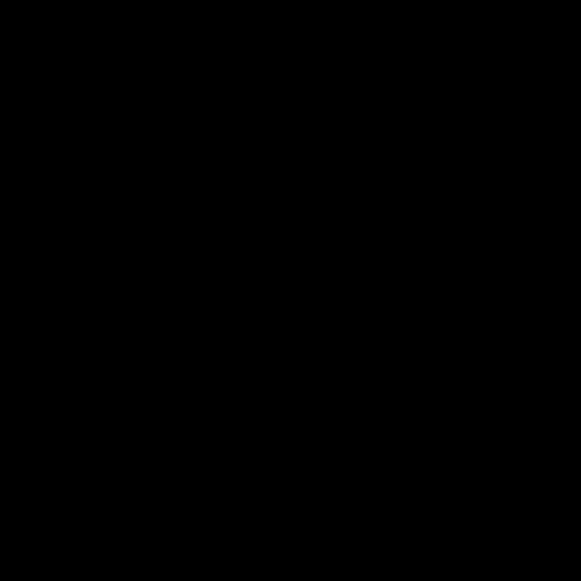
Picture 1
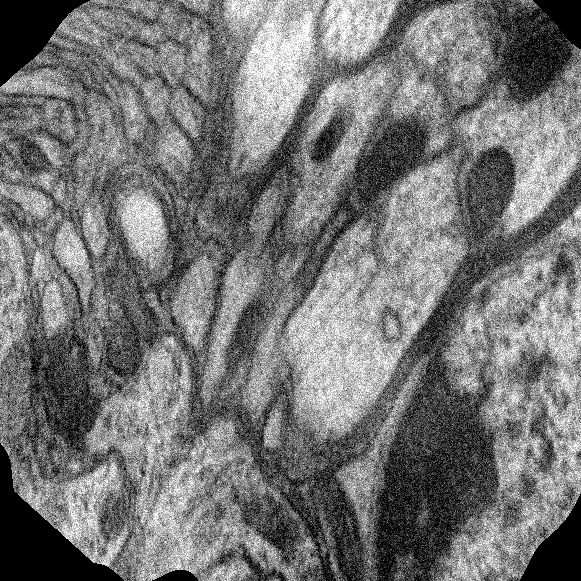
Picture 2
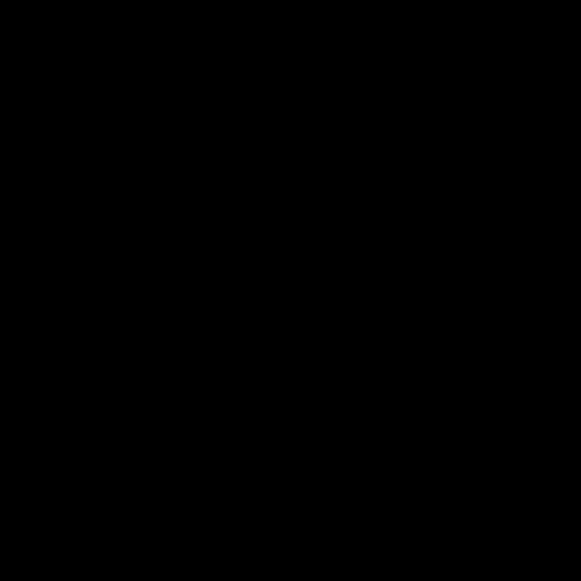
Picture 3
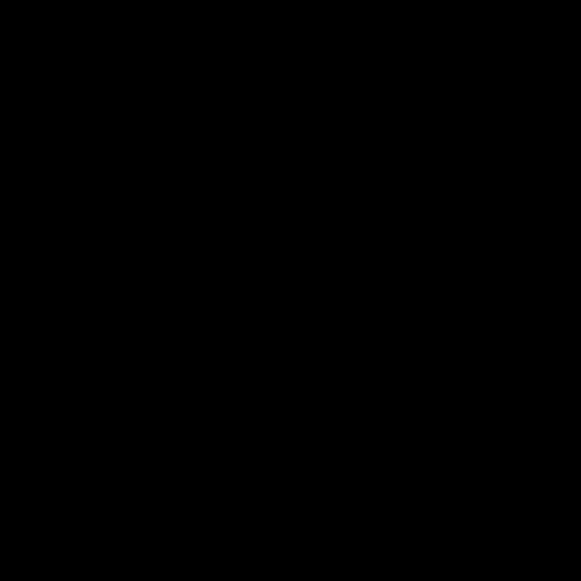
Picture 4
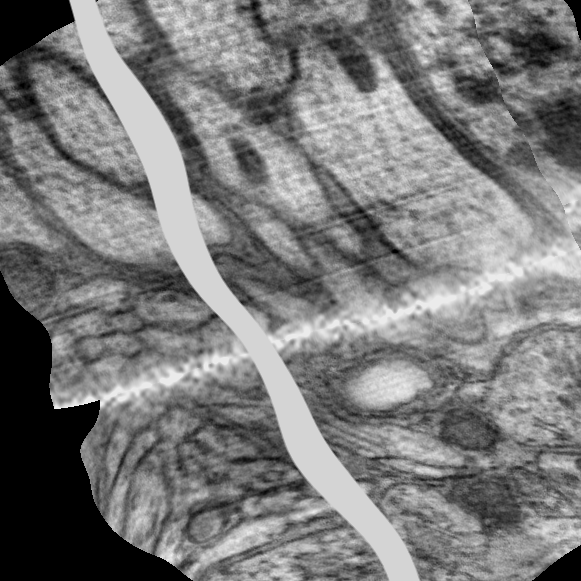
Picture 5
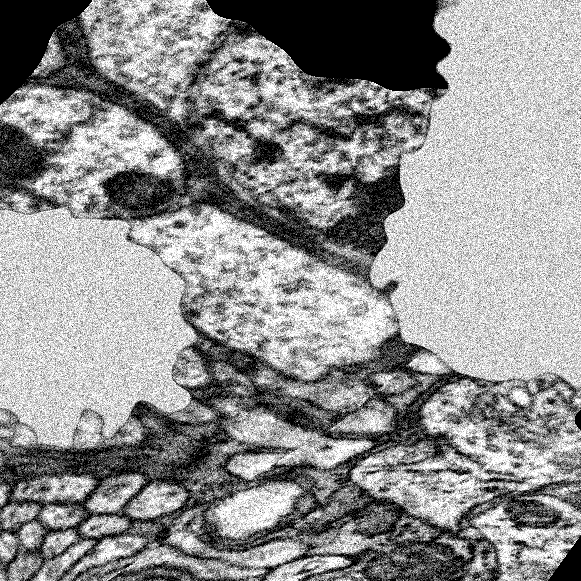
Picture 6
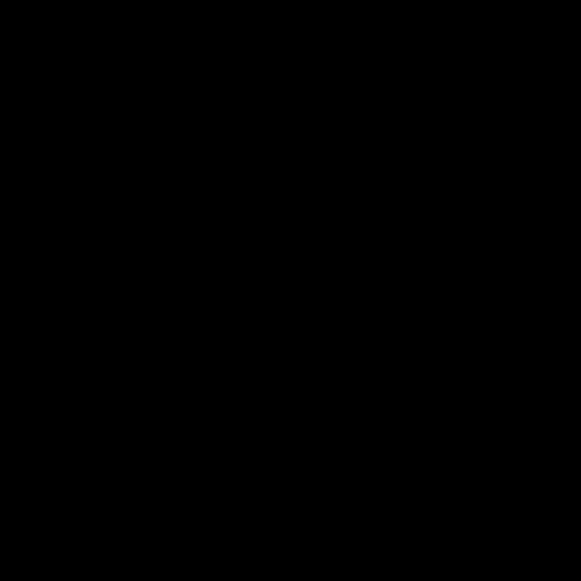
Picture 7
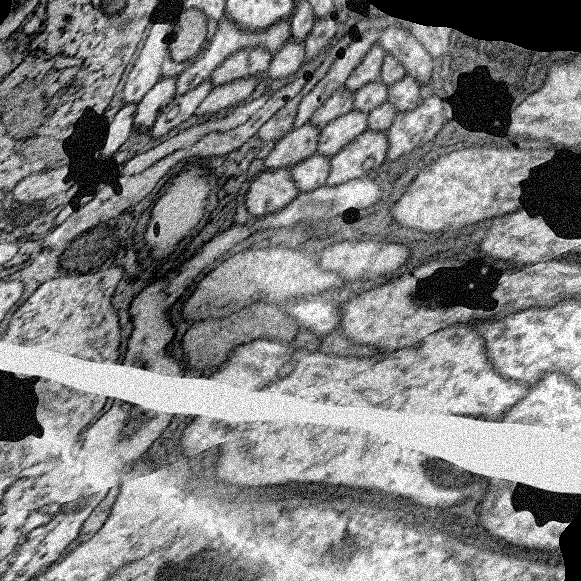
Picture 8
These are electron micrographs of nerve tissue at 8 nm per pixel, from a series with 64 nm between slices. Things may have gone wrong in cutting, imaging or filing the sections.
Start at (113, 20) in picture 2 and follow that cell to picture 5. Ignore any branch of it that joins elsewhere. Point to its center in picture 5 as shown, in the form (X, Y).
(107, 366)

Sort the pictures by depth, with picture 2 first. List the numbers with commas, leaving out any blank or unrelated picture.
2, 6, 5, 8

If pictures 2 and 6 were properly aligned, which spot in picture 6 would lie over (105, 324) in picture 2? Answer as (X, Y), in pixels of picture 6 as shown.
(346, 543)

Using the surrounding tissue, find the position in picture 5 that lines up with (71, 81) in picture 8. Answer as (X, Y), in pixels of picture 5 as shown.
(327, 576)

